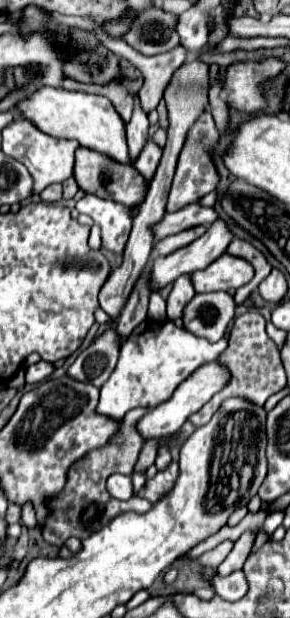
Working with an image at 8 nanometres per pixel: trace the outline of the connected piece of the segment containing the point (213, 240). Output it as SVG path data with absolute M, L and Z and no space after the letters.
M215 220L195 242L175 250L165 258L155 256L151 262L151 290L159 290L169 282L175 282L181 274L203 270L227 250L231 240L233 232L229 230L227 222Z

